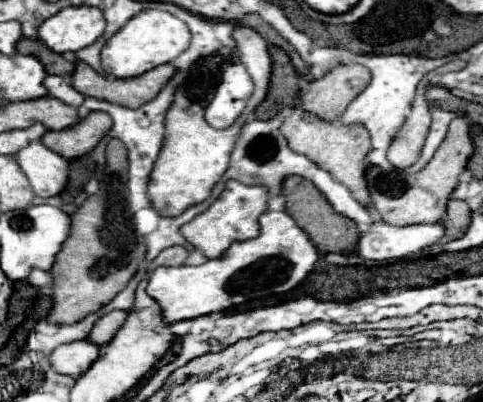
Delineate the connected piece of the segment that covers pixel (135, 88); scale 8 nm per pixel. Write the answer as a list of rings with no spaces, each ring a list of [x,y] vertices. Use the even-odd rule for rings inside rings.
[[[76,62],[76,70],[72,74],[72,86],[84,94],[84,96],[92,96],[92,98],[98,98],[98,100],[108,100],[112,104],[118,104],[118,106],[126,106],[126,108],[140,108],[144,106],[148,100],[154,100],[160,90],[166,86],[166,82],[174,76],[176,68],[172,64],[162,64],[162,66],[156,66],[148,72],[144,72],[142,76],[136,76],[136,78],[128,78],[128,80],[112,80],[112,78],[106,78],[106,76],[100,76],[98,72],[94,72],[88,64],[84,62]]]

